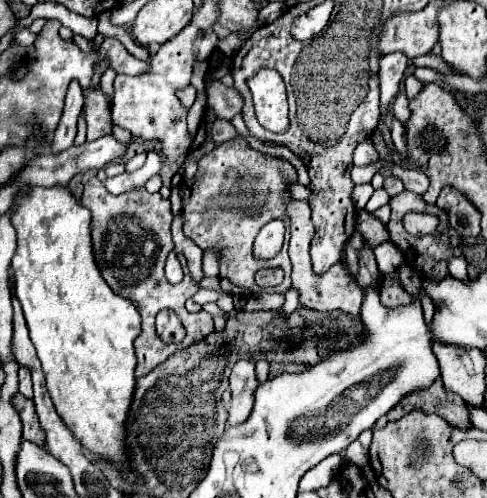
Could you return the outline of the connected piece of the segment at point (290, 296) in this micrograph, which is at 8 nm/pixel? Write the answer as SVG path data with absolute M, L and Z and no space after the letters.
M290 289L285 294L285 303L280 311L284 317L288 317L299 306L299 294L296 290Z

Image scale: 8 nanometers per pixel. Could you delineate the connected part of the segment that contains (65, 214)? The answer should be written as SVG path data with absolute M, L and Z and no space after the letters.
M28 187L28 191L20 193L10 207L10 219L18 233L18 249L12 259L12 271L16 279L14 295L22 305L30 339L42 361L46 387L56 405L56 411L80 439L82 447L86 447L96 457L110 459L122 469L124 477L134 481L134 475L128 471L126 463L124 419L136 383L134 339L142 331L142 317L134 303L114 293L100 275L92 249L92 213L76 201L68 187Z

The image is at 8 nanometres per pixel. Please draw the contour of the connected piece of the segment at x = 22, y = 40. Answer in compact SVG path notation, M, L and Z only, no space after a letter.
M20 29L16 35L14 35L14 43L16 45L20 45L20 47L28 47L28 45L32 45L34 41L36 41L36 33L32 33L30 29Z

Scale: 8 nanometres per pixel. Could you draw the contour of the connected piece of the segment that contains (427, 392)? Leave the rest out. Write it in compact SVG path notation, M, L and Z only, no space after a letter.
M436 379L428 389L418 389L408 393L392 411L388 411L386 417L400 419L412 409L420 409L424 413L436 413L448 423L456 423L458 427L468 427L468 413L464 411L464 401L458 399L458 395L452 395L444 391L444 385L440 379Z

